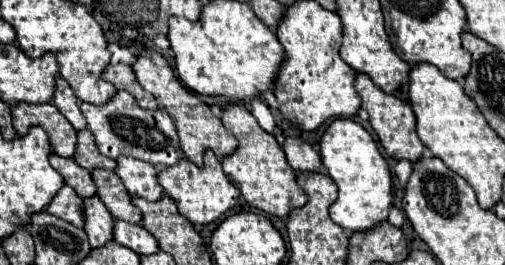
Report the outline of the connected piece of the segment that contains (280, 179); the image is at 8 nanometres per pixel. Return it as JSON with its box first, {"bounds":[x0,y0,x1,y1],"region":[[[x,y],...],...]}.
{"bounds":[220,103,306,217],"region":[[[242,103],[226,105],[222,109],[220,121],[238,139],[236,151],[222,159],[222,169],[252,207],[258,207],[276,217],[286,217],[290,209],[306,203],[306,195],[296,183],[296,171],[284,159],[282,147],[276,143],[274,135],[266,133],[258,125],[254,115]]]}

